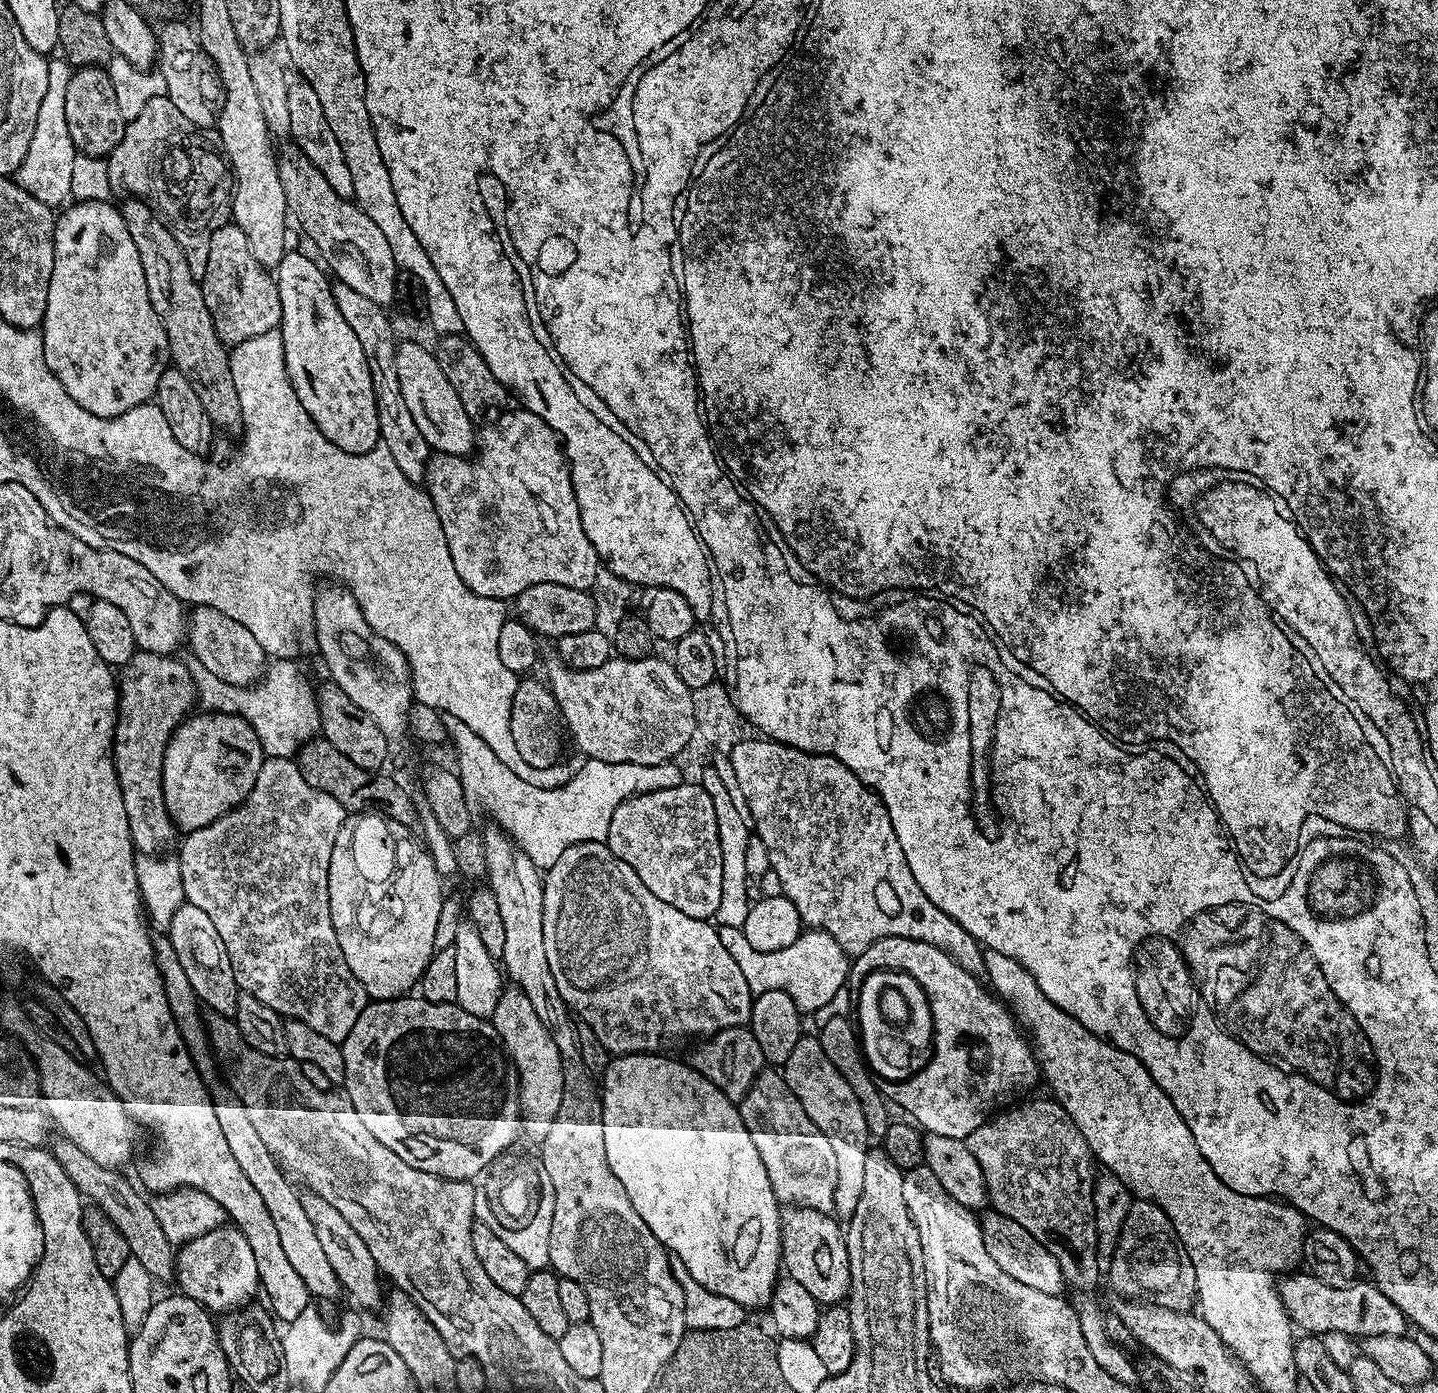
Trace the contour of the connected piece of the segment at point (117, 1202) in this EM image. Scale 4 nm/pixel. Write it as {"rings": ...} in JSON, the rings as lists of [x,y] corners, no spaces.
{"rings":[[[63,1138],[57,1141],[57,1144],[53,1143],[50,1148],[52,1157],[58,1162],[58,1166],[62,1166],[62,1170],[66,1170],[66,1178],[74,1182],[81,1197],[98,1205],[102,1214],[106,1214],[106,1218],[110,1218],[110,1222],[118,1226],[122,1238],[126,1238],[128,1255],[138,1258],[138,1262],[142,1262],[142,1266],[150,1270],[153,1281],[171,1281],[176,1275],[177,1249],[166,1238],[162,1226],[158,1226],[158,1218],[154,1218],[149,1197],[135,1183],[132,1185],[123,1176],[125,1174],[123,1171],[98,1166],[98,1162],[94,1162],[94,1158],[90,1158],[90,1154],[86,1154],[80,1147],[74,1146],[74,1142]]]}

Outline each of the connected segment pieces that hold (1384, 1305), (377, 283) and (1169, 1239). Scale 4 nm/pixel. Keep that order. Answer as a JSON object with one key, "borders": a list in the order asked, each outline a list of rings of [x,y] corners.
{"borders":[[[[1296,1270],[1285,1275],[1279,1281],[1278,1287],[1282,1306],[1301,1333],[1341,1332],[1353,1338],[1378,1334],[1405,1335],[1409,1331],[1410,1322],[1404,1317],[1402,1310],[1398,1310],[1398,1306],[1394,1306],[1394,1302],[1390,1302],[1390,1298],[1386,1298],[1386,1294],[1382,1294],[1375,1283],[1367,1283],[1357,1282],[1344,1288],[1326,1286],[1326,1282],[1322,1282],[1311,1272]]],[[[300,151],[291,152],[289,156],[281,155],[278,160],[282,190],[286,190],[291,219],[298,225],[307,243],[309,240],[320,251],[319,259],[333,277],[336,275],[335,279],[339,283],[350,286],[350,290],[358,290],[358,294],[370,298],[370,302],[375,304],[392,304],[396,300],[398,269],[390,242],[386,242],[382,230],[378,230],[378,226],[366,218],[355,202],[338,196],[310,159]]],[[[1136,1198],[1131,1201],[1106,1280],[1112,1283],[1120,1298],[1138,1300],[1166,1310],[1186,1312],[1197,1303],[1194,1266],[1180,1245],[1170,1218],[1155,1200]]]]}

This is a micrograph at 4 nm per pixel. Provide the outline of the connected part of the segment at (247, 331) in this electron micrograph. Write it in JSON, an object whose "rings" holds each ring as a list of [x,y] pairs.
{"rings":[[[226,222],[212,234],[206,274],[200,281],[200,289],[206,298],[206,310],[210,310],[210,318],[214,318],[214,330],[225,346],[241,344],[246,342],[246,338],[255,338],[257,334],[266,334],[266,330],[280,327],[282,298],[278,298],[276,277],[256,261],[254,254],[250,254],[250,242],[246,241],[245,234],[236,224]]]}

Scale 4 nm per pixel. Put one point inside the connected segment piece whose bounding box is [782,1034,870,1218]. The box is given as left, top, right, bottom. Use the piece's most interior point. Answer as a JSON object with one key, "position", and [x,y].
{"position":[825,1095]}

